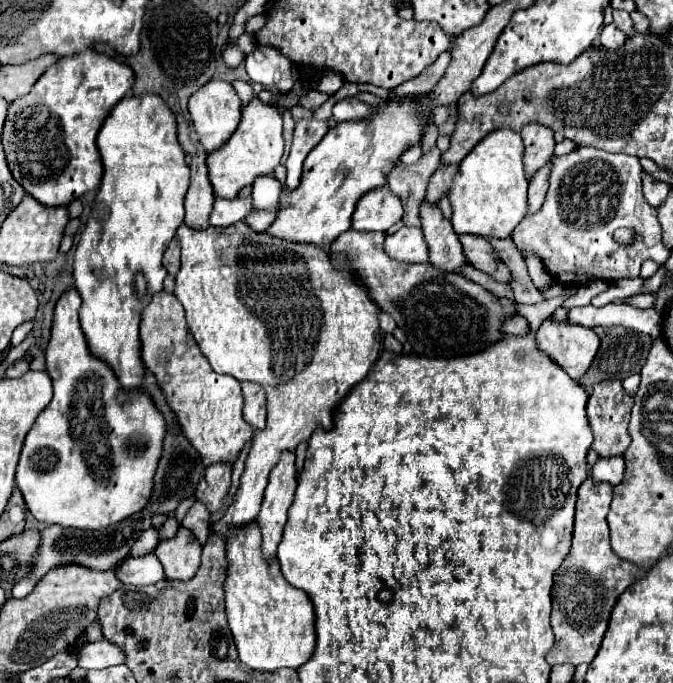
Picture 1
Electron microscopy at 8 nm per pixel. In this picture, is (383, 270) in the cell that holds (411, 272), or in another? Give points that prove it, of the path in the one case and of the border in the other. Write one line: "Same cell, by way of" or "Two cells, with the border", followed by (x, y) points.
Same cell, by way of (401, 282), (387, 278)

